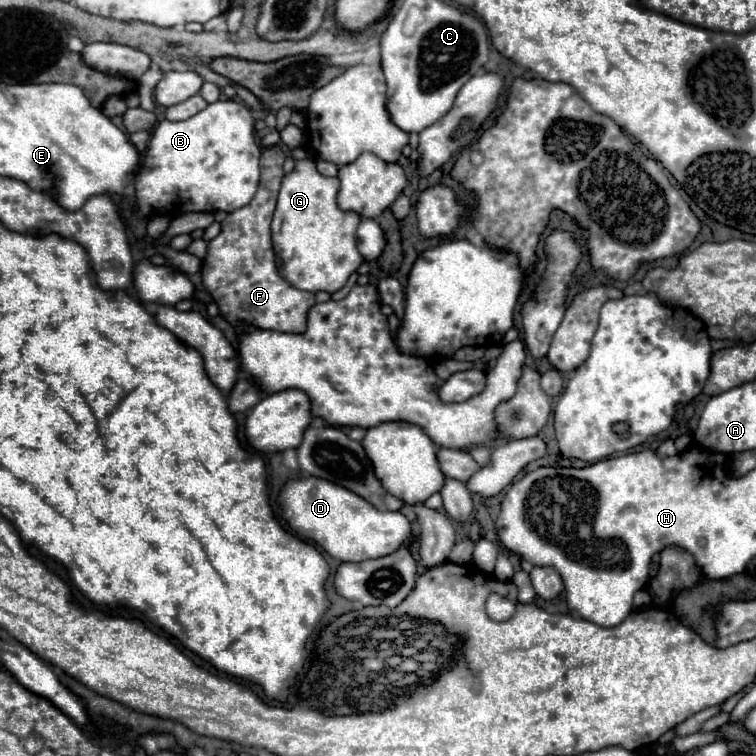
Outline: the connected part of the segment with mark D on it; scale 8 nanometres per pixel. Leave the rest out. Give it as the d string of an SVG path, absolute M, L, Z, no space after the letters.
M300 477L288 481L278 503L284 511L284 519L302 539L316 543L340 561L378 559L398 551L412 537L412 525L400 511L378 511L366 499L360 499L360 495L326 479Z

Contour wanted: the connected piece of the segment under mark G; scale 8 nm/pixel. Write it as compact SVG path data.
M296 161L292 173L282 177L278 203L272 219L272 247L278 257L280 275L296 289L334 293L344 287L348 277L364 261L356 249L356 227L360 215L340 211L336 195L340 191L338 177L324 177L316 169L316 161Z

